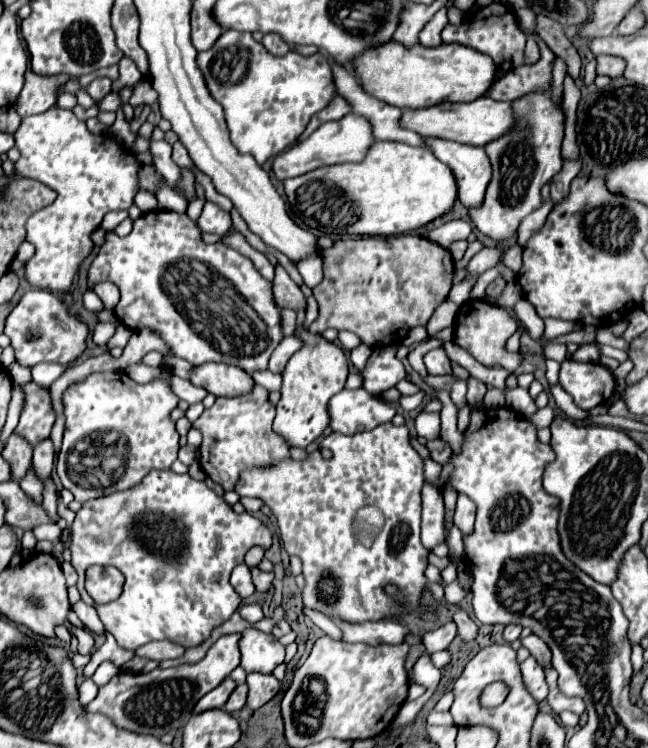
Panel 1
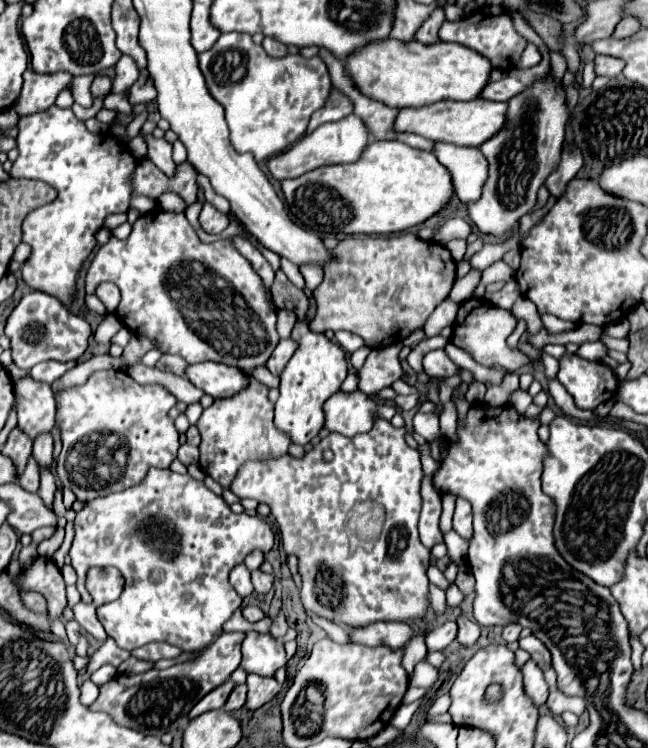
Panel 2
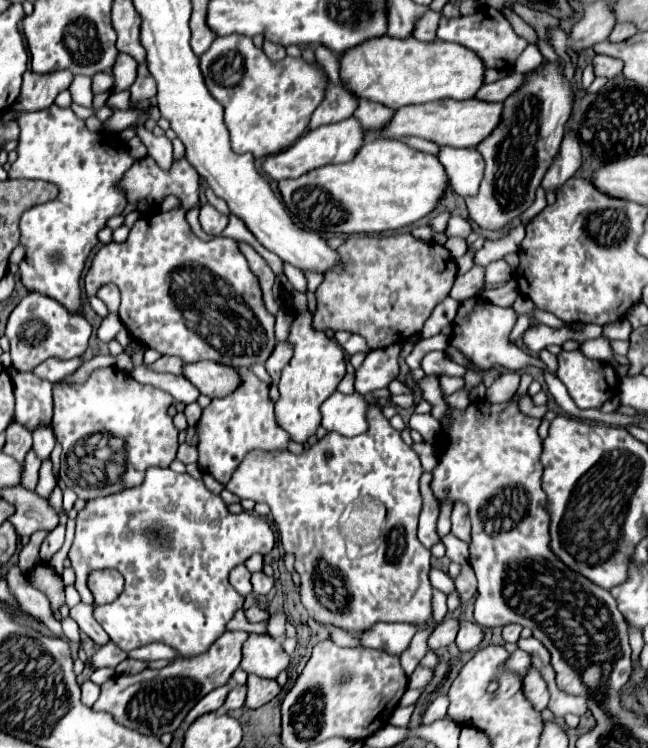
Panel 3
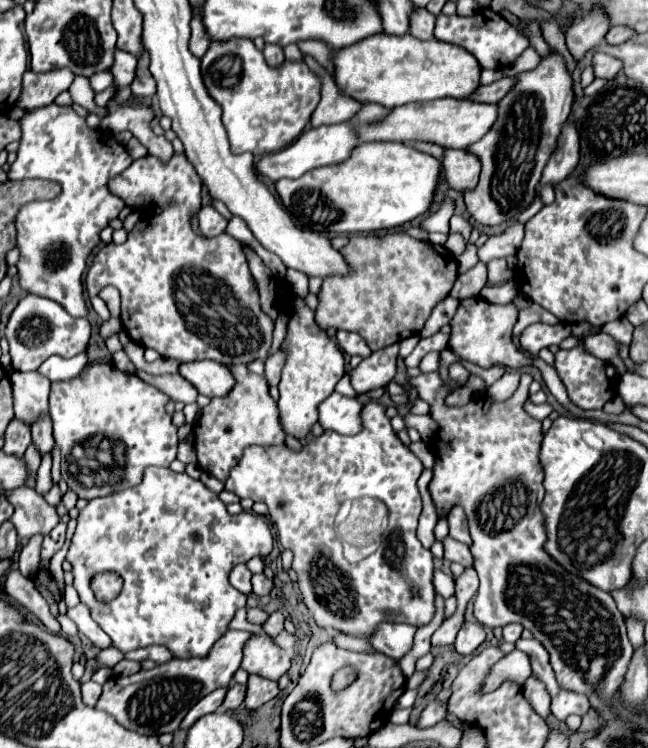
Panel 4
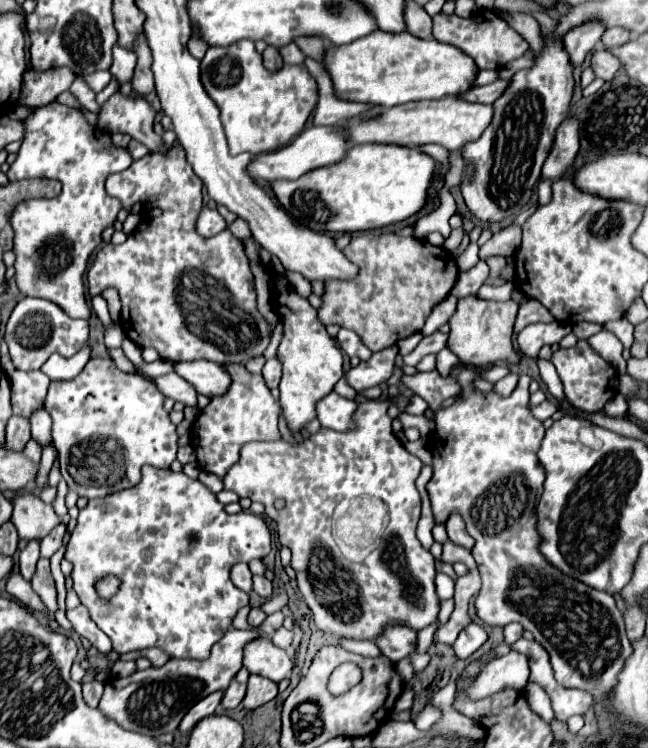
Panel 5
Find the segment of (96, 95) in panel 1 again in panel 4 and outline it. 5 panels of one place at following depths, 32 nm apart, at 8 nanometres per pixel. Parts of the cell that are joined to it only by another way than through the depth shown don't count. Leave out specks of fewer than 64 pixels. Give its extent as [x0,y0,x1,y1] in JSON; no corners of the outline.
[88,72,114,92]

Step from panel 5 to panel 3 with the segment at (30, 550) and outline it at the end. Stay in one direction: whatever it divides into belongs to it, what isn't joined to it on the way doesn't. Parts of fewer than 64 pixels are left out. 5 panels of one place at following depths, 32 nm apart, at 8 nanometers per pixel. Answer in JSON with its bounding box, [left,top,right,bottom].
[18,532,46,574]

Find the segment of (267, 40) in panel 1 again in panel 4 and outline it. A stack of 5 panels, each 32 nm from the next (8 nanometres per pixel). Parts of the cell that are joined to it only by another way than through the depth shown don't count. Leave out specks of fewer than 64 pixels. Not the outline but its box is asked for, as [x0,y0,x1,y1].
[264,44,284,68]

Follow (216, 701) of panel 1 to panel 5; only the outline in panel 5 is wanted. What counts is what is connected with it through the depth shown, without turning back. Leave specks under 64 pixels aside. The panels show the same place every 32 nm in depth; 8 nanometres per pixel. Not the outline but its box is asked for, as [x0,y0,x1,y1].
[178,692,222,732]

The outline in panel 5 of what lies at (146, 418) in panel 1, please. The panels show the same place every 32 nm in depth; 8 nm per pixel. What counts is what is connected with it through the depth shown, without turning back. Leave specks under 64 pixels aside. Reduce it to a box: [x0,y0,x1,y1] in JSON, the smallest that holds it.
[44,358,178,498]

